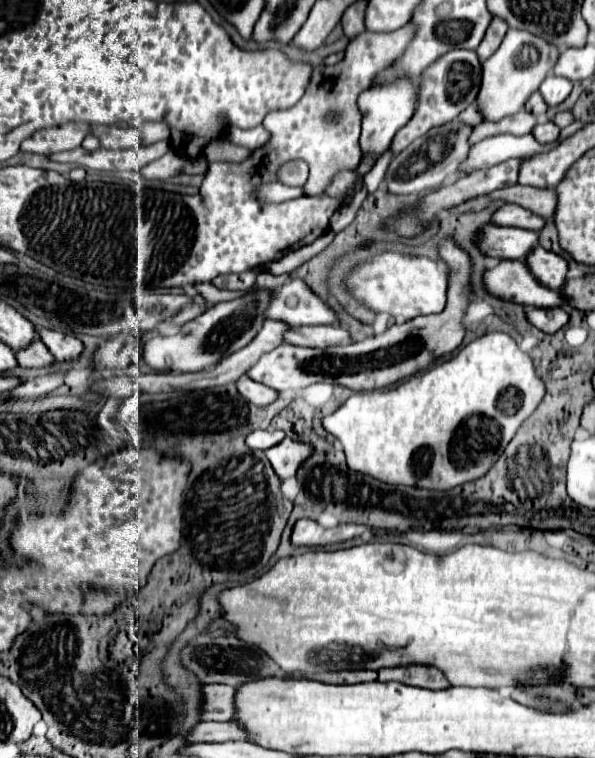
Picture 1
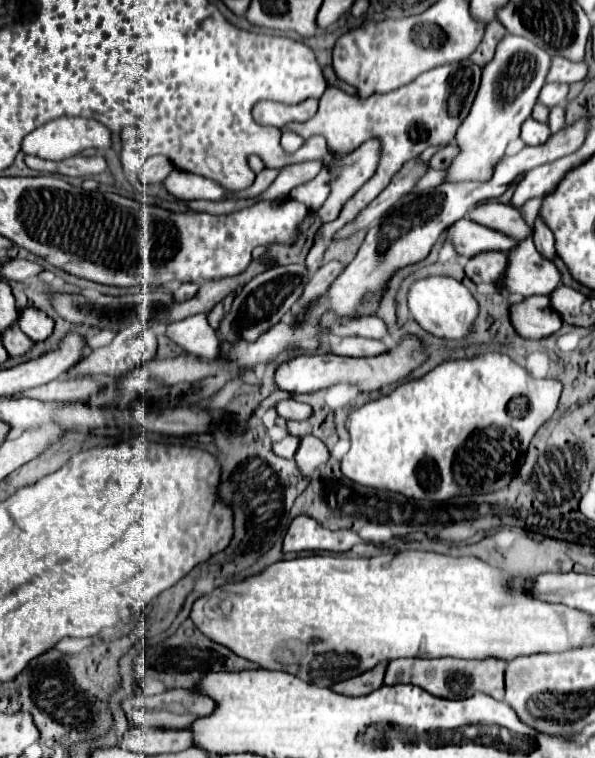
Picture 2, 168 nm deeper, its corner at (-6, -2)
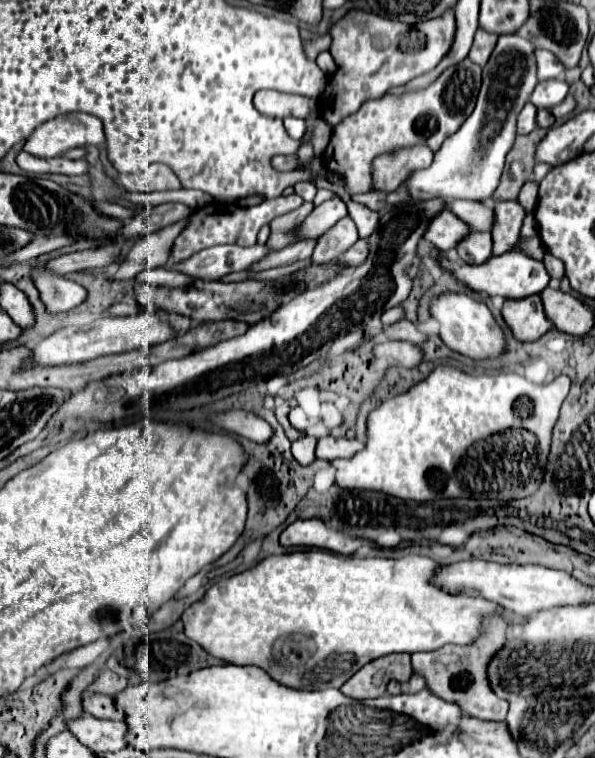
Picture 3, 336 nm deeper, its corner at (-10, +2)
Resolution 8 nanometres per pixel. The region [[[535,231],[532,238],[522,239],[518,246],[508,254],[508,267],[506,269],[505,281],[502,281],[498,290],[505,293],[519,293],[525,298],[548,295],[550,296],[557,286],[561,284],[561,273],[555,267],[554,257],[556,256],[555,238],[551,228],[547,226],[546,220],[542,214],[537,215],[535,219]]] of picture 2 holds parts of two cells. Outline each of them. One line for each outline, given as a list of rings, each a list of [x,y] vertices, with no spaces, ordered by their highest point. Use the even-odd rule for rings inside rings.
[[[542,214],[537,215],[535,219],[535,231],[532,235],[535,248],[543,257],[547,259],[554,259],[556,256],[555,238],[551,228],[547,226],[546,220],[543,219]]]
[[[533,238],[522,239],[508,254],[505,281],[498,290],[519,293],[525,298],[550,296],[561,284],[561,273],[552,259],[543,257],[535,248]]]

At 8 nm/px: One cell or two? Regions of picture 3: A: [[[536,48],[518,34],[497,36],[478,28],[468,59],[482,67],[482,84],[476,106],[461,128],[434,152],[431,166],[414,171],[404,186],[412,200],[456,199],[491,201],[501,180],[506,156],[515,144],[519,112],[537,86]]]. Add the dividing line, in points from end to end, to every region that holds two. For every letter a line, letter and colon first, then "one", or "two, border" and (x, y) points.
A: two, border (498, 36), (494, 49), (483, 67)

